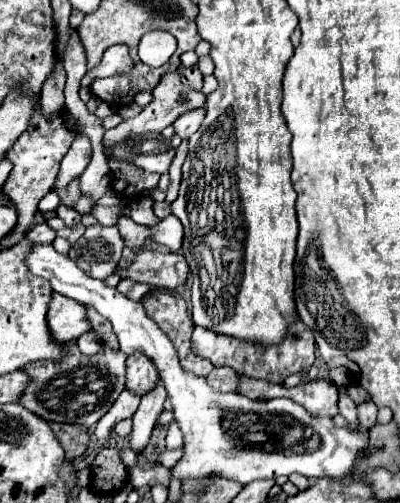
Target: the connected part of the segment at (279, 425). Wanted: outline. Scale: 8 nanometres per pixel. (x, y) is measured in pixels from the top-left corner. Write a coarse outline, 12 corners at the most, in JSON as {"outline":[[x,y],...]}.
{"outline":[[53,246],[27,266],[157,364],[179,482],[347,482],[367,432],[289,398],[215,392],[133,302]]}

